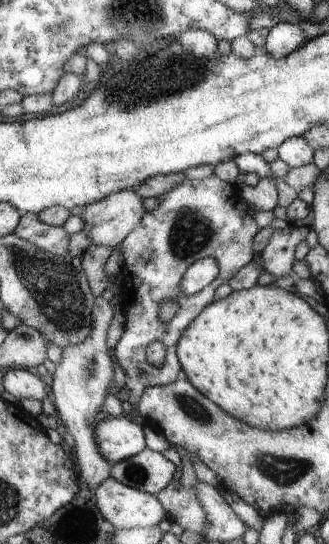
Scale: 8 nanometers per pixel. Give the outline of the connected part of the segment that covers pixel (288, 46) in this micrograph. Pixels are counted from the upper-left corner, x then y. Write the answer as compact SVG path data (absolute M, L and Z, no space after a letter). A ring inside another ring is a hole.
M276 21L266 38L263 51L274 57L283 58L300 49L309 39L299 25Z

